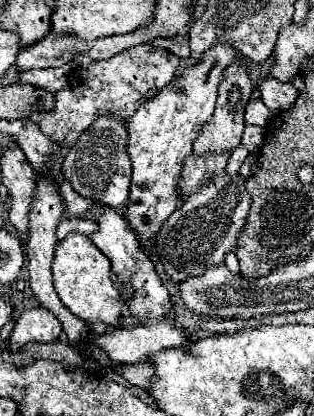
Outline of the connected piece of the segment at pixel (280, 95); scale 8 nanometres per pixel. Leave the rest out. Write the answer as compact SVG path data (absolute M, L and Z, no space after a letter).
M265 78L259 82L259 92L261 92L261 100L265 102L265 106L271 112L279 112L279 110L289 110L295 100L297 100L297 90L295 86L283 86L283 82L273 82L273 78Z

